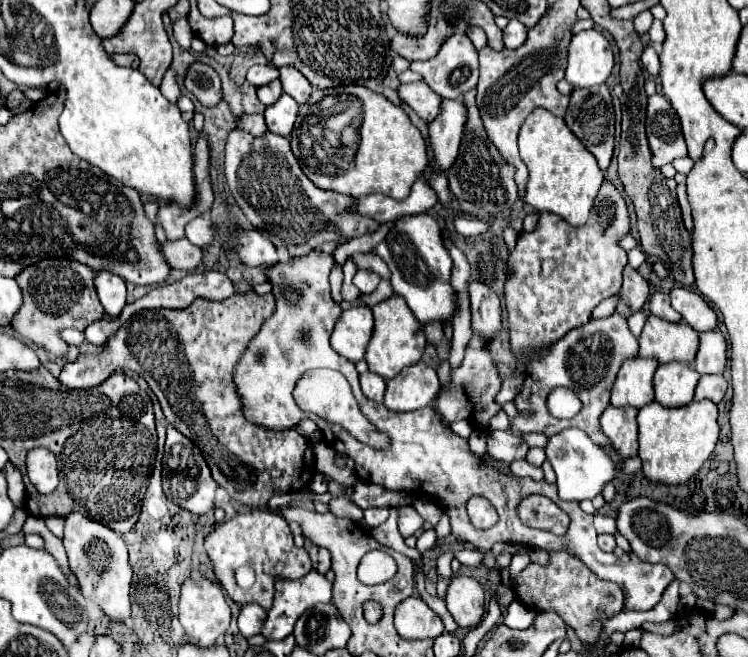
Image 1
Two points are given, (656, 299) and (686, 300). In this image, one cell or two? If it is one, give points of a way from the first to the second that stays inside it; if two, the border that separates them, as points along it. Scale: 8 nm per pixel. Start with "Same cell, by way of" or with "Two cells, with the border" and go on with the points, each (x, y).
Two cells, with the border (668, 290), (672, 307), (678, 313), (680, 313), (681, 318), (683, 320)

